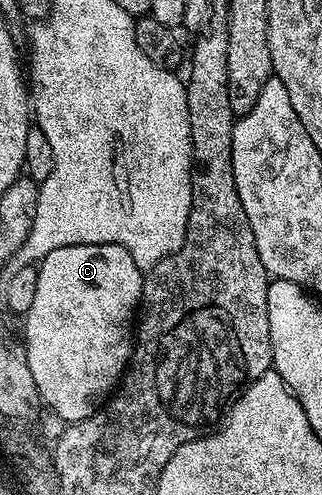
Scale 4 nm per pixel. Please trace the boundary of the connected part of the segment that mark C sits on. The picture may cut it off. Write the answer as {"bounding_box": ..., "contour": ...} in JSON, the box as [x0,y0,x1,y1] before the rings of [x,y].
{"bounding_box":[21,243,144,425],"contour":[[[106,243],[105,245],[69,245],[61,249],[53,249],[38,264],[37,293],[34,294],[33,305],[25,314],[27,328],[21,331],[22,338],[25,340],[27,348],[29,370],[33,373],[33,381],[39,390],[40,400],[44,404],[51,406],[51,411],[59,419],[64,419],[64,424],[70,425],[88,419],[104,406],[105,400],[116,390],[117,384],[122,380],[128,363],[131,361],[133,350],[133,324],[137,319],[137,312],[141,307],[143,297],[143,277],[144,272],[133,261],[129,249],[125,249],[116,243]]]}

